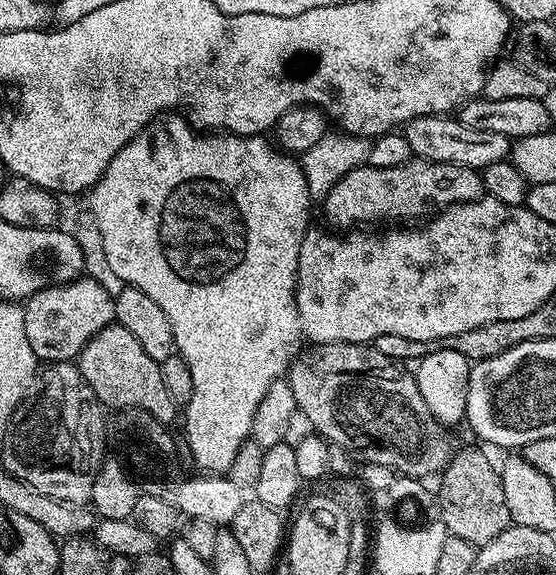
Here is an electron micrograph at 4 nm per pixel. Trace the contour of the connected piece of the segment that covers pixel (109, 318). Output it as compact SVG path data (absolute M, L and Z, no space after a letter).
M80 276L73 282L59 282L49 284L43 290L38 290L34 296L26 299L23 306L23 319L25 320L25 336L29 336L29 348L33 348L36 359L40 363L69 362L78 359L80 352L101 332L101 328L115 322L115 299L112 291L107 291L95 278Z

